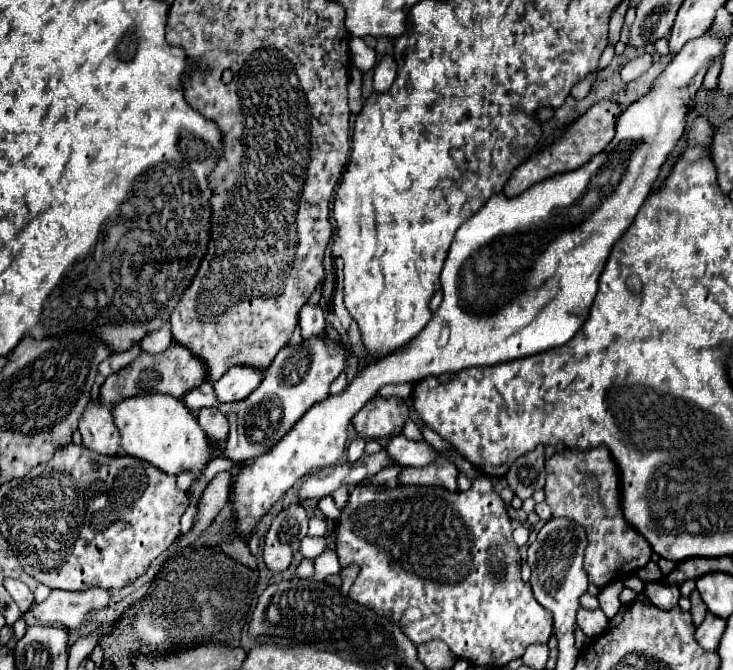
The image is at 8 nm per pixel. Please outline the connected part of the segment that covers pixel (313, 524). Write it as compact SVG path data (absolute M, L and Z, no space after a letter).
M313 516L309 520L309 534L311 536L325 536L327 534L327 520L323 516Z

